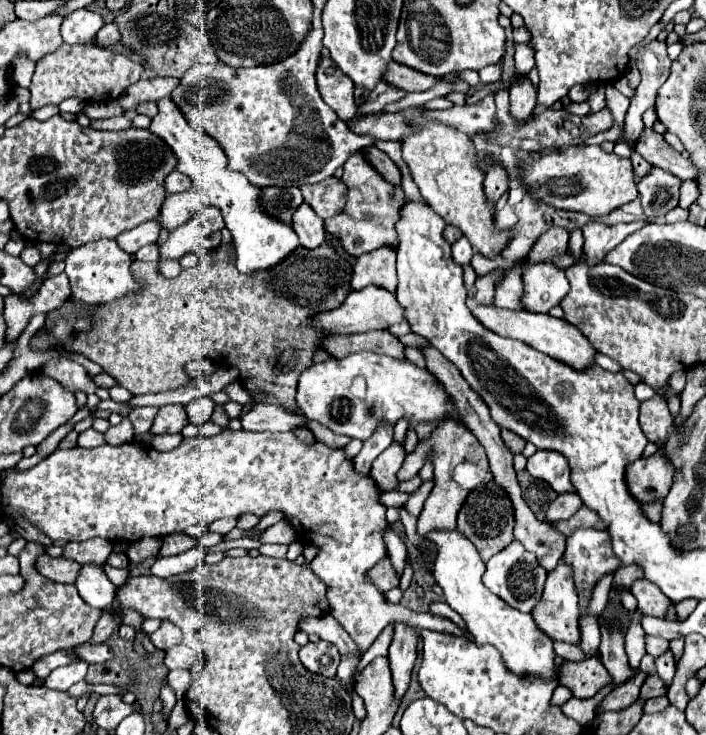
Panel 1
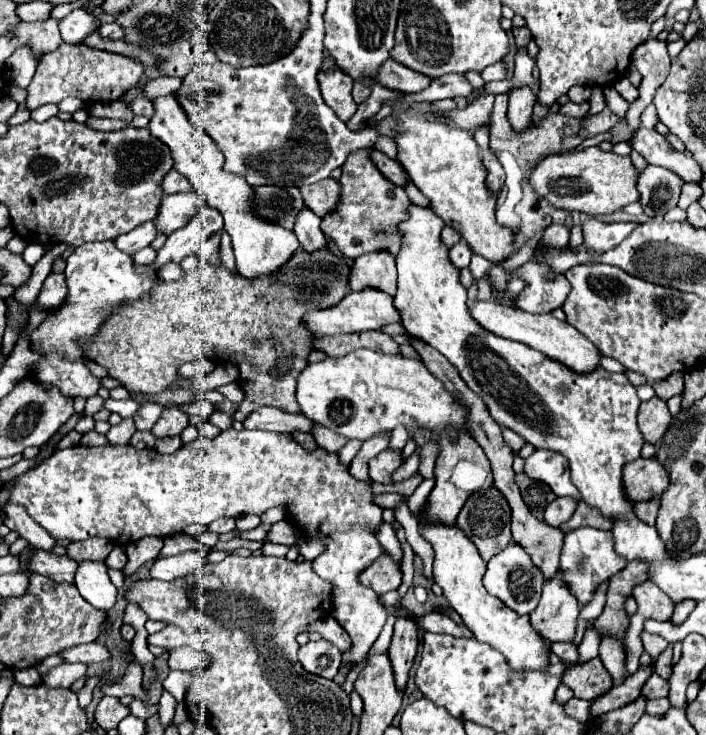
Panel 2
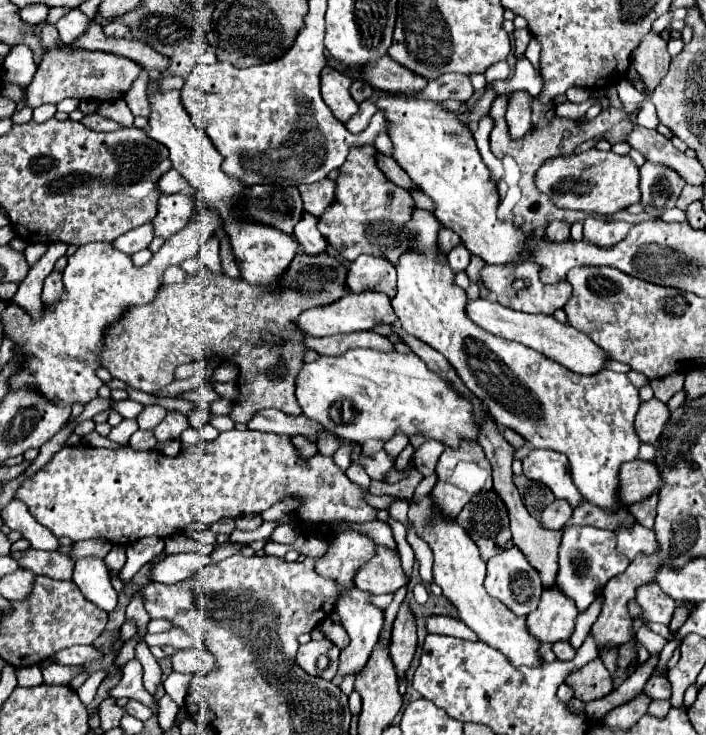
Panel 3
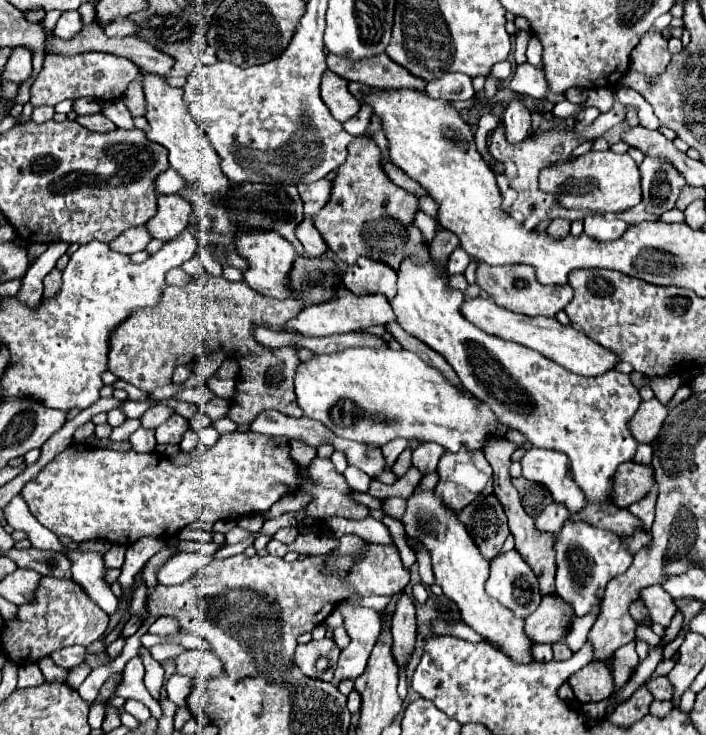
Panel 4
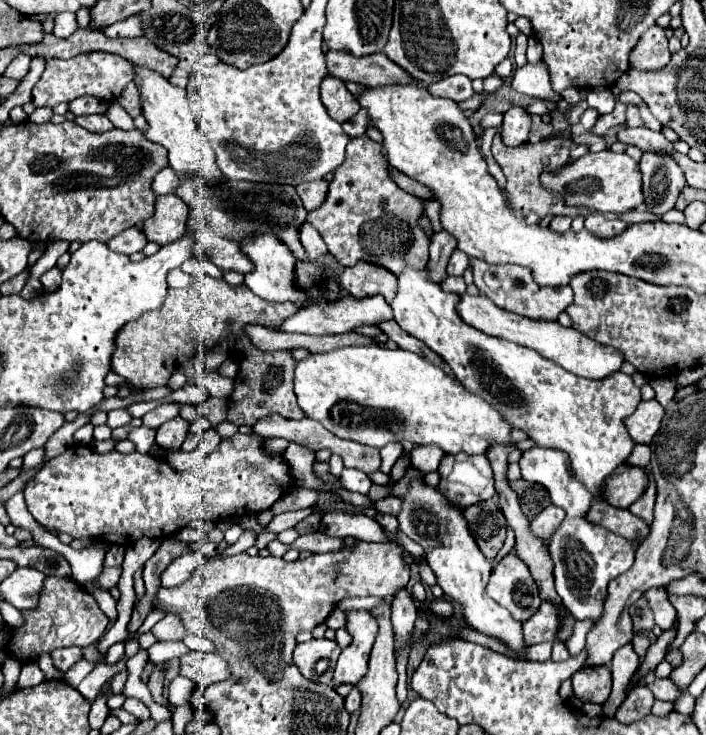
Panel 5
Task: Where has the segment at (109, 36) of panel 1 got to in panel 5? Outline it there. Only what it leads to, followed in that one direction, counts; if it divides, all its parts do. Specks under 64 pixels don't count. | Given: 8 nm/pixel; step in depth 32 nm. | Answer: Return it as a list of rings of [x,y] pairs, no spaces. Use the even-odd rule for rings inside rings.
[[[128,18],[128,20],[116,22],[116,24],[108,26],[108,28],[104,28],[104,34],[110,36],[110,38],[122,38],[122,36],[134,38],[134,36],[142,36],[140,20],[138,18]]]

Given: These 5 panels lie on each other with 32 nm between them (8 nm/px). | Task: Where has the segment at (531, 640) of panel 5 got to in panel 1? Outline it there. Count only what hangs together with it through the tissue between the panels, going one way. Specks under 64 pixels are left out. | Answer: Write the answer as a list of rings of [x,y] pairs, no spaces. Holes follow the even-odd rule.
[[[560,560],[558,568],[554,568],[552,572],[548,572],[548,580],[544,586],[544,594],[540,598],[540,602],[536,604],[536,608],[532,610],[534,622],[538,624],[538,628],[542,632],[546,632],[552,640],[562,640],[568,644],[578,644],[582,642],[582,634],[578,628],[578,594],[576,594],[576,586],[572,584],[572,568],[568,568],[568,564],[564,564],[564,560]]]

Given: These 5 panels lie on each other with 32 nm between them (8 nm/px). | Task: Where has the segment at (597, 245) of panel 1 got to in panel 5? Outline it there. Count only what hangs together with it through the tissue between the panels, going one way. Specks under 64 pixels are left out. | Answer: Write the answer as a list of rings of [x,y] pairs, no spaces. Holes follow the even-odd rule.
[[[592,212],[592,214],[586,214],[584,226],[588,232],[592,232],[592,236],[612,238],[612,236],[618,236],[620,232],[624,232],[624,228],[628,224],[624,224],[620,218],[612,218],[612,216],[606,216],[600,212]]]

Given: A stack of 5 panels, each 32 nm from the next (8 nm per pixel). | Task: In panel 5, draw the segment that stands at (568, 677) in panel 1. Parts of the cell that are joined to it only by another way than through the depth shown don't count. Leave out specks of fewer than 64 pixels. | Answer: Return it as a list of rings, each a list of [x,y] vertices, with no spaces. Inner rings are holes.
[[[606,666],[604,668],[582,668],[570,680],[572,680],[576,698],[580,698],[582,702],[602,704],[608,700],[612,692],[612,676]]]

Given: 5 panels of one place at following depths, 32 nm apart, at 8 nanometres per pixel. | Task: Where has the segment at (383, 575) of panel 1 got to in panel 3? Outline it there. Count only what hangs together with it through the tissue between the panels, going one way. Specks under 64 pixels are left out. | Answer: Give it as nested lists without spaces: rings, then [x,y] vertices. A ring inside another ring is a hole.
[[[380,546],[378,550],[380,552],[376,552],[376,556],[356,572],[354,582],[358,588],[364,588],[372,594],[396,592],[400,586],[406,584],[400,558],[396,552],[384,546]]]

